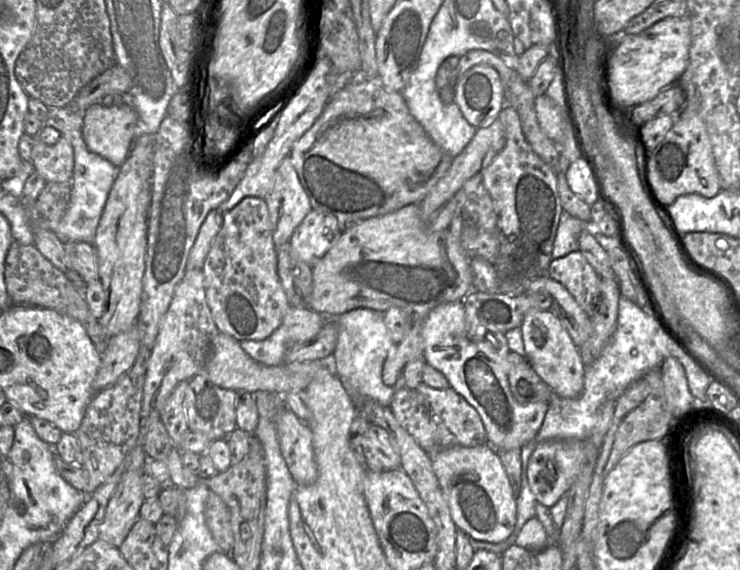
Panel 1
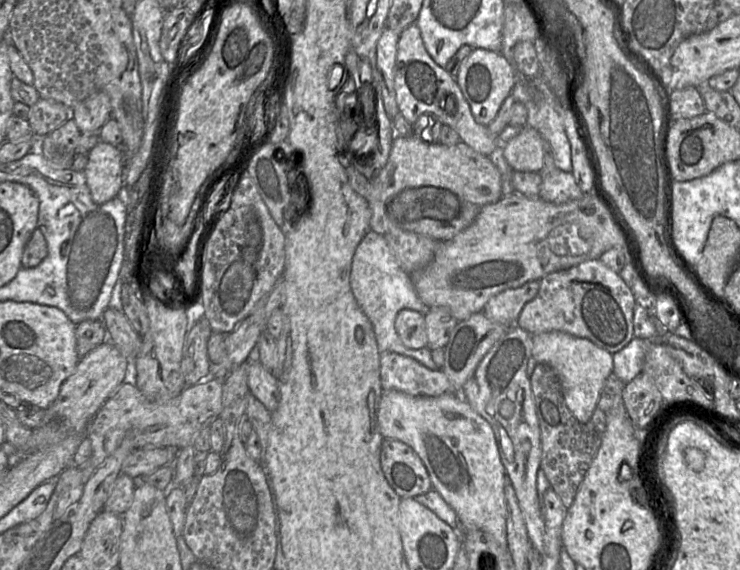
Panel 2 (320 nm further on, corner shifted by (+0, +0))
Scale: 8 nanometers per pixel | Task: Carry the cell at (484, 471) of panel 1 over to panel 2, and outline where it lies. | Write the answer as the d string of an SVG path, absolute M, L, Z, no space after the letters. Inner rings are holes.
M383 390L377 422L384 438L397 439L409 445L423 461L432 489L439 492L455 511L464 531L482 530L490 533L502 546L507 546L505 468L490 424L460 395L460 391L440 396L412 396L397 390Z

